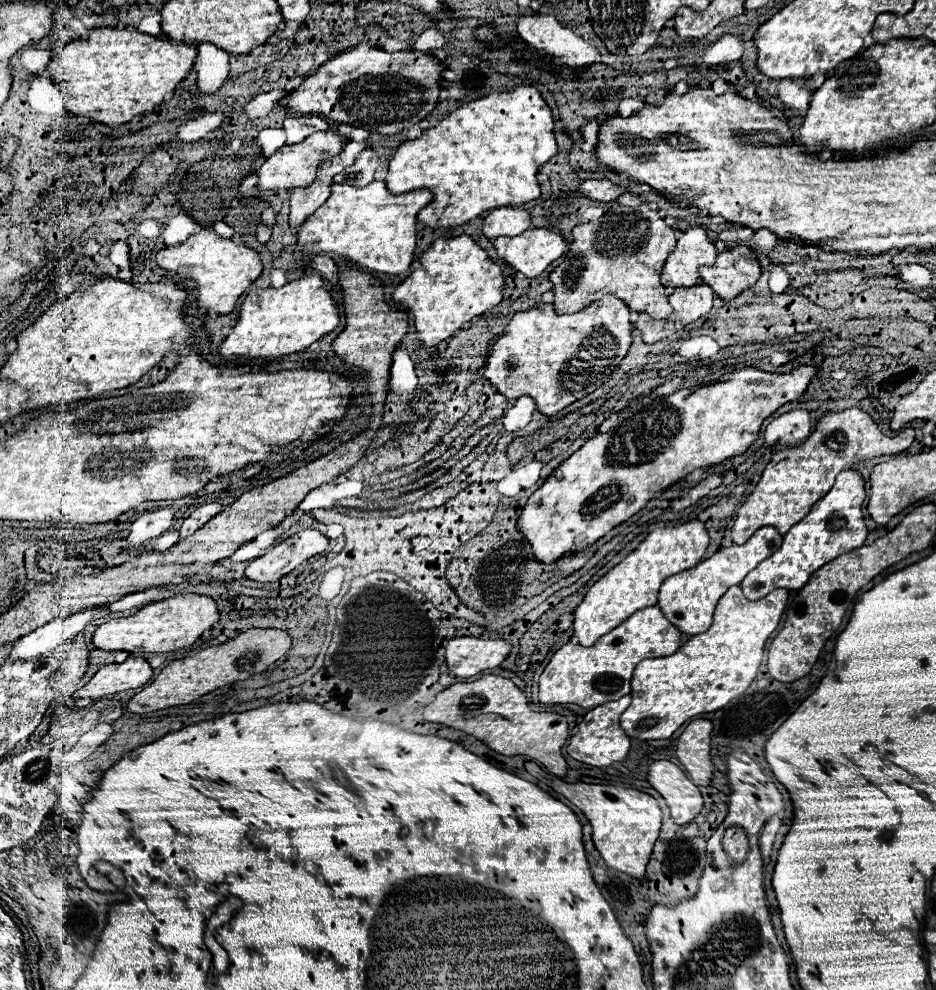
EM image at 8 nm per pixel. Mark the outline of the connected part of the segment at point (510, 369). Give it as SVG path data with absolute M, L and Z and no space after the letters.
M606 294L602 296L600 304L590 304L588 308L582 308L582 312L574 314L556 314L554 304L540 304L536 308L516 312L512 316L504 334L492 344L486 366L482 368L482 376L488 378L492 386L496 386L496 390L506 398L516 400L520 396L530 396L534 398L538 410L544 416L554 416L568 404L576 402L578 398L594 392L620 364L630 344L632 344L630 310L626 308L626 304L622 304L622 300L618 300L618 296Z

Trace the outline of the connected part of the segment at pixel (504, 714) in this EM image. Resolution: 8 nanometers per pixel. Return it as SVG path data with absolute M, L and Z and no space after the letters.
M484 674L472 682L458 682L436 694L434 702L424 708L424 720L464 730L488 744L504 756L524 754L542 764L554 776L564 776L568 764L562 756L562 746L568 738L568 722L562 714L532 712L524 692L510 680L494 674Z

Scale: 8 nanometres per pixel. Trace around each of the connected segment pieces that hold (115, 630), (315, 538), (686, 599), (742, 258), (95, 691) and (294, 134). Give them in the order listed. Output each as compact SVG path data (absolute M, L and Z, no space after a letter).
M178 594L140 608L134 616L108 620L94 632L94 646L100 650L126 650L130 654L142 652L174 652L192 646L204 630L212 628L220 618L216 602L200 594Z
M300 530L284 542L270 548L264 556L250 560L246 566L246 578L258 582L274 582L280 576L292 572L298 564L314 554L328 550L328 538L318 530Z
M762 526L750 536L750 540L746 544L742 544L742 546L732 544L730 548L720 548L716 554L698 562L694 568L688 568L684 572L674 574L664 580L664 584L660 586L660 594L658 594L660 610L680 632L684 632L688 636L706 632L712 624L714 608L716 608L718 600L724 596L724 592L730 586L740 584L744 580L744 576L750 570L754 570L762 560L772 556L780 548L780 544L782 544L782 536L778 534L778 530L774 526Z
M736 246L720 252L714 266L700 268L700 278L728 302L750 288L760 278L760 272L762 268L752 248Z
M128 656L122 664L106 664L102 666L88 684L76 690L74 698L92 698L100 700L124 690L134 690L150 682L154 670L144 658Z
M300 116L300 118L286 118L284 120L284 132L286 132L286 142L288 144L296 144L302 142L306 136L310 136L312 132L318 130L328 130L328 124L324 118L320 116Z

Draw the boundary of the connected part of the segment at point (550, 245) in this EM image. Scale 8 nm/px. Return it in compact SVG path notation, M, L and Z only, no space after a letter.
M528 228L516 238L500 236L494 240L498 258L526 278L540 276L548 264L566 252L564 238L548 228Z

